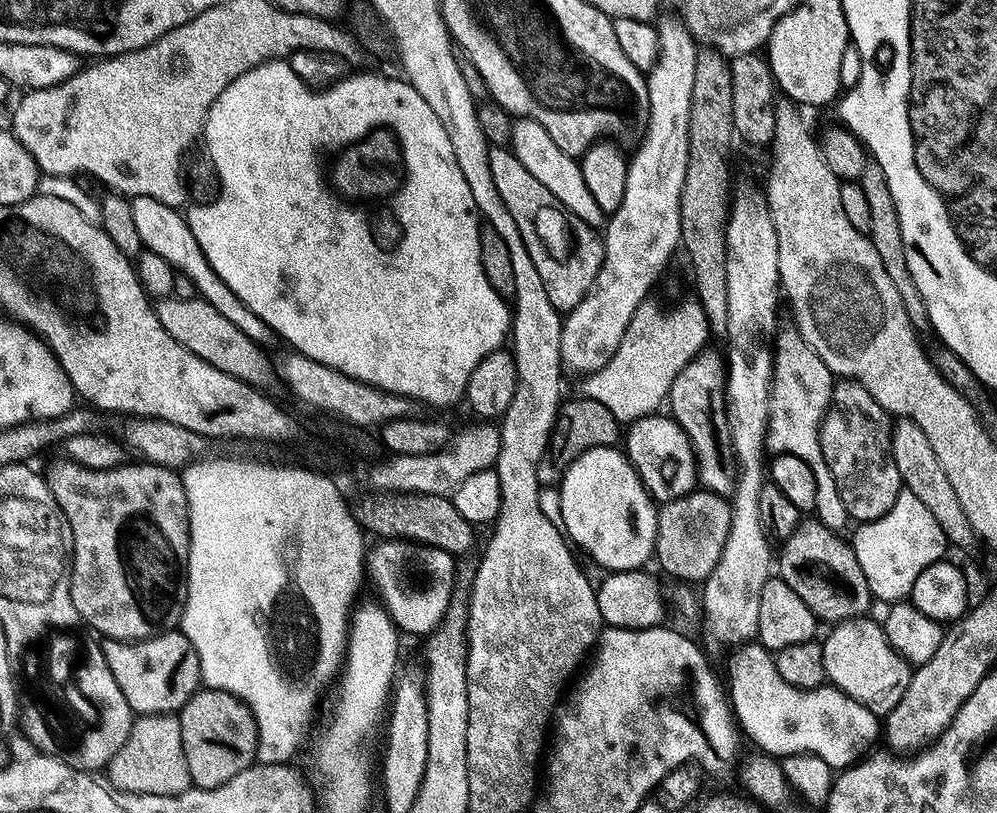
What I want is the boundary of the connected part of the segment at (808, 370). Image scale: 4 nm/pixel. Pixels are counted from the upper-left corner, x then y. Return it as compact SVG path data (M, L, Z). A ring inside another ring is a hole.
M795 327L781 331L774 340L775 360L772 366L771 396L769 398L769 416L766 448L769 453L794 454L806 462L806 466L818 469L818 502L815 519L821 520L826 527L833 530L844 530L850 524L846 506L842 506L842 498L838 498L838 486L834 486L834 474L830 474L830 466L826 466L822 458L820 445L820 423L828 409L832 397L834 377L832 372L814 354L814 350L796 331Z

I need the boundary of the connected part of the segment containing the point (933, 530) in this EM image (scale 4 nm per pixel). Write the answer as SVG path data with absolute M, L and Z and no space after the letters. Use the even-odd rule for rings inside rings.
M900 491L894 506L890 506L882 518L861 523L857 528L860 529L850 536L850 543L856 551L858 566L862 566L862 574L866 574L866 582L877 601L900 602L911 597L918 574L922 574L926 566L945 559L946 539L942 526L910 491Z

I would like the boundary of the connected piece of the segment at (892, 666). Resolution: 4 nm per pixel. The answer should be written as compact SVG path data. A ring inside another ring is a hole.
M868 619L842 620L829 631L832 633L828 637L823 637L822 666L829 685L844 691L866 710L883 718L898 706L902 694L906 694L914 668L900 657L894 646L890 646L883 627Z

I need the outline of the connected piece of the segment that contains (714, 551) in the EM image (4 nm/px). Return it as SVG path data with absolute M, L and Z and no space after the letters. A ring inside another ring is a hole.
M693 490L687 492L682 498L663 501L656 513L656 550L655 563L660 563L660 568L668 576L673 576L676 582L703 582L708 579L714 566L718 566L718 558L726 546L728 527L730 526L731 506L725 497L717 492L707 490Z

